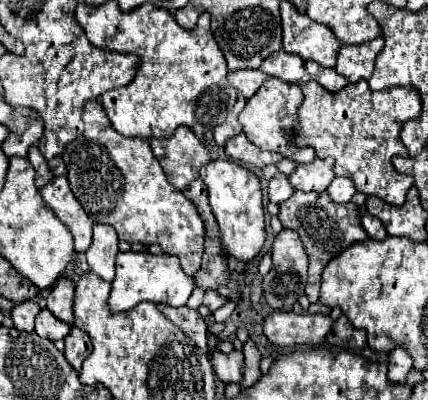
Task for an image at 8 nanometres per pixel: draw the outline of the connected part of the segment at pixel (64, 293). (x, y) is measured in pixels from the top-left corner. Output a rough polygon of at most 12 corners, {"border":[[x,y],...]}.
{"border":[[59,278],[47,310],[73,324],[73,282]]}

